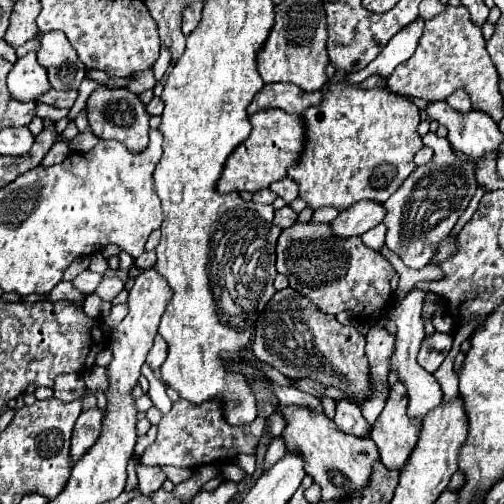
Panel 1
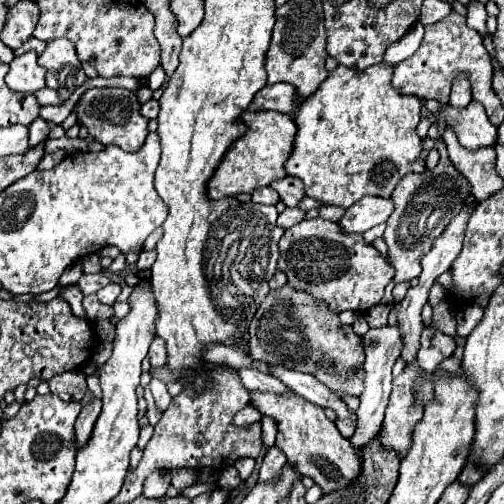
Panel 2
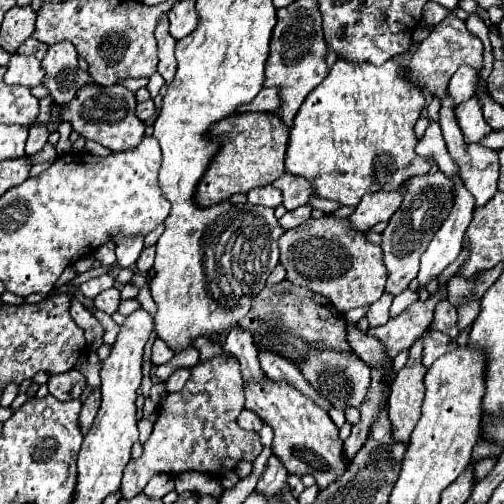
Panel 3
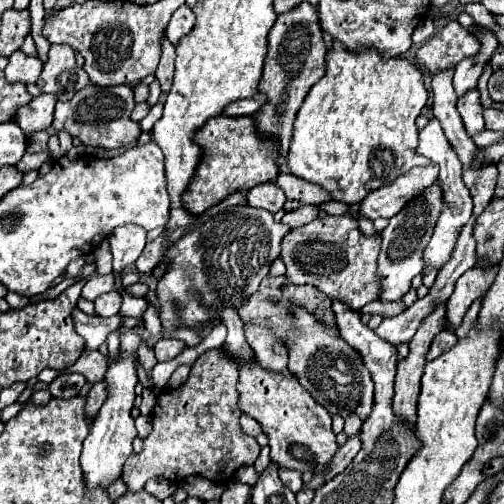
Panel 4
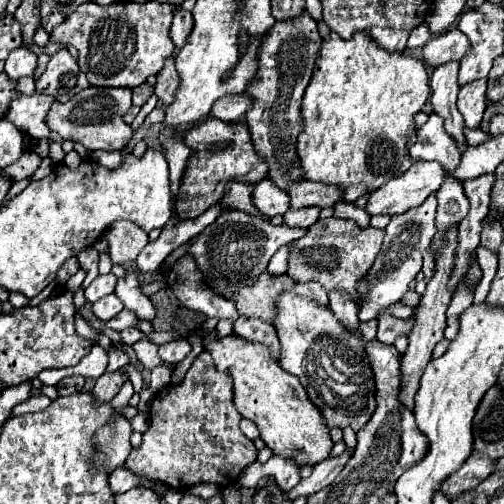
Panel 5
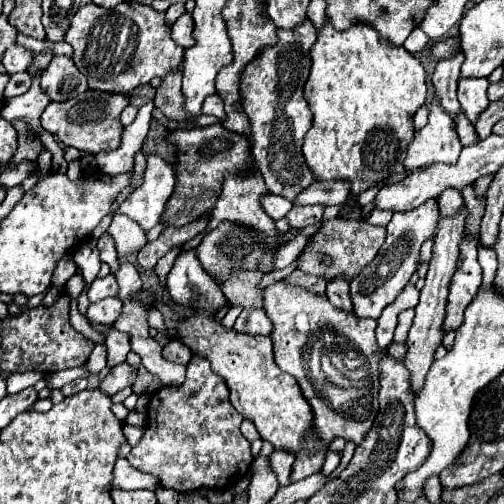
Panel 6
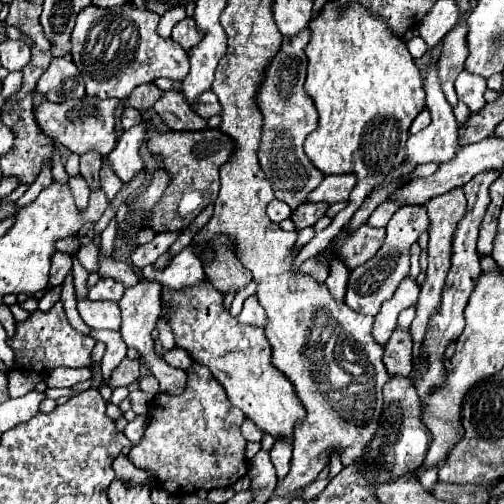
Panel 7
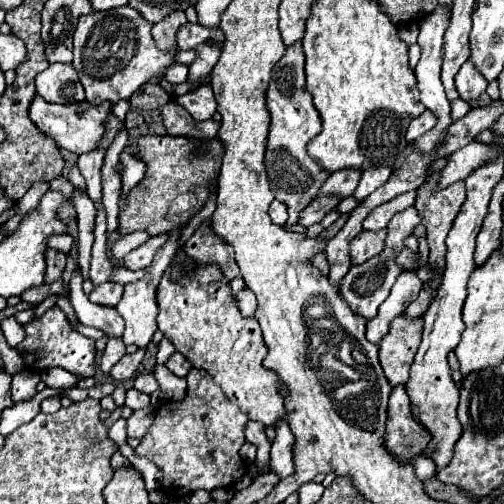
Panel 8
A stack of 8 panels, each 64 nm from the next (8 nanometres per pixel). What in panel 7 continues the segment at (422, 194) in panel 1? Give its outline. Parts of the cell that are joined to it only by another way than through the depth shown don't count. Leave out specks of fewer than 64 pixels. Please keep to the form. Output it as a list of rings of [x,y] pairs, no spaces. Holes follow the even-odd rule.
[[[404,206],[400,208],[392,220],[386,226],[386,240],[378,254],[368,260],[366,264],[354,268],[350,272],[348,280],[348,290],[346,290],[346,304],[360,312],[360,314],[370,314],[376,316],[380,312],[382,302],[390,300],[400,286],[400,282],[408,276],[410,272],[410,248],[416,244],[422,236],[422,232],[428,232],[428,212],[424,206]]]

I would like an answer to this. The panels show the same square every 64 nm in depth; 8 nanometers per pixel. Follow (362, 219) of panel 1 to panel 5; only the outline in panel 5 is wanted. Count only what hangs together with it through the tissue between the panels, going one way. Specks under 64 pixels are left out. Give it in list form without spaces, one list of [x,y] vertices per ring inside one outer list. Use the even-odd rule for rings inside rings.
[[[416,162],[408,168],[408,172],[388,180],[384,188],[378,188],[370,194],[366,202],[366,212],[374,214],[402,214],[408,208],[422,204],[428,194],[436,192],[442,184],[444,170],[436,162]]]

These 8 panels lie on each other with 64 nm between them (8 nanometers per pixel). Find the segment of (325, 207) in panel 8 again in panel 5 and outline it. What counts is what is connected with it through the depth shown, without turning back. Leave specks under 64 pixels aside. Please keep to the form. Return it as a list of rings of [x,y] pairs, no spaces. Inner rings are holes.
[[[310,206],[310,208],[300,208],[300,210],[288,210],[284,214],[284,224],[288,226],[298,226],[298,228],[308,228],[318,220],[320,208]]]

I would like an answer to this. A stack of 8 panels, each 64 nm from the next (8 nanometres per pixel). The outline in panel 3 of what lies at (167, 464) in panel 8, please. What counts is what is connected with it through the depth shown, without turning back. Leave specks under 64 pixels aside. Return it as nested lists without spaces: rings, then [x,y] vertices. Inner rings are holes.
[[[214,358],[200,362],[192,368],[192,374],[184,388],[176,394],[168,394],[158,408],[158,420],[154,432],[144,444],[144,452],[138,460],[130,460],[122,478],[122,498],[130,500],[140,494],[146,482],[154,474],[180,474],[184,470],[198,470],[206,474],[224,476],[240,460],[256,460],[262,452],[258,432],[242,430],[236,424],[238,414],[244,410],[244,380],[234,358]]]

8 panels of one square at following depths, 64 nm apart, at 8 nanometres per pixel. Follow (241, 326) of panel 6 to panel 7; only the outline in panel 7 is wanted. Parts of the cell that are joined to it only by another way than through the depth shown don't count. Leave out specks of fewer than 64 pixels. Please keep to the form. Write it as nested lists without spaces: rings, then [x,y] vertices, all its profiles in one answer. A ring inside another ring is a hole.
[[[248,296],[244,302],[242,312],[238,314],[238,322],[240,324],[252,324],[252,326],[260,326],[264,328],[264,308],[260,308],[256,296]]]

